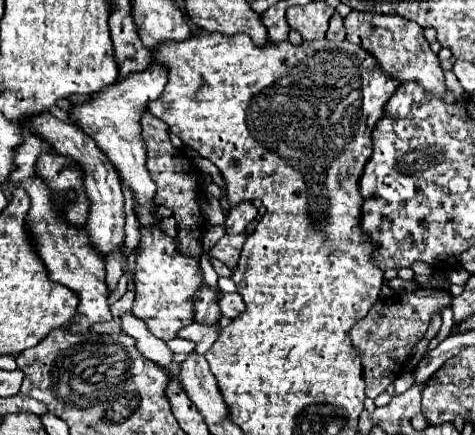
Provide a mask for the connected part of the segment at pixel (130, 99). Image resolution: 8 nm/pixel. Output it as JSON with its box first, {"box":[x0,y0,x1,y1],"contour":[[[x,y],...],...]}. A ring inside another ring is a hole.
{"box":[68,63,202,341],"contour":[[[150,63],[144,71],[132,73],[120,83],[112,83],[102,91],[92,93],[86,103],[72,105],[68,111],[74,125],[78,125],[86,135],[90,135],[98,149],[108,157],[112,167],[118,171],[120,181],[134,195],[134,215],[140,225],[138,253],[136,253],[136,269],[134,269],[134,289],[136,299],[132,305],[132,313],[148,323],[148,329],[162,341],[170,341],[178,335],[180,329],[194,323],[194,295],[202,289],[202,269],[200,261],[182,255],[176,239],[164,235],[158,229],[160,219],[156,217],[156,183],[152,181],[146,169],[146,143],[140,133],[140,119],[148,105],[156,101],[164,85],[168,81],[168,67],[164,63]]]}

